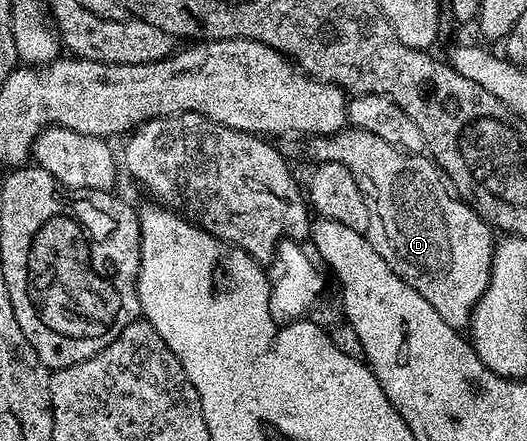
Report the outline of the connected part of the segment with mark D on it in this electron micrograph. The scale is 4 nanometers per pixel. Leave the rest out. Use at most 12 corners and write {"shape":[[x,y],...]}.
{"shape":[[354,127],[349,167],[365,236],[449,327],[491,278],[492,228],[430,156]]}

